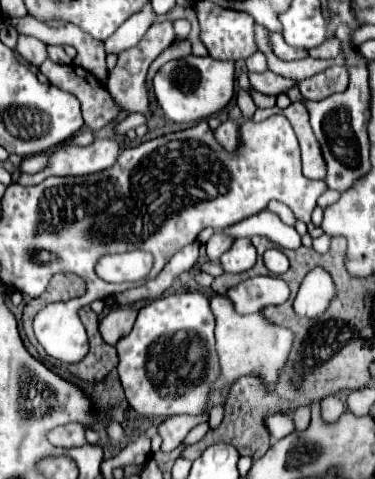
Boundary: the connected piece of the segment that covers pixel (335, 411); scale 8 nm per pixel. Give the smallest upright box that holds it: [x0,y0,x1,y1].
[321,395,345,423]

